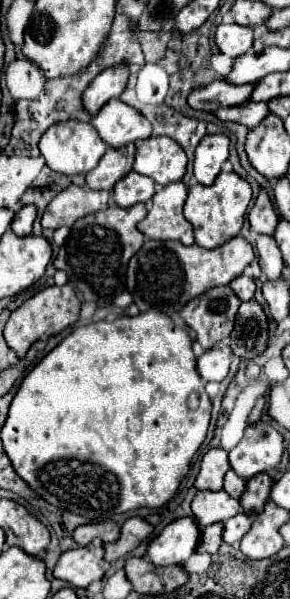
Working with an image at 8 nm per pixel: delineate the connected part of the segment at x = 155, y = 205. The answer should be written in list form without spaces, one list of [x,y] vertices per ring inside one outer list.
[[[169,183],[155,191],[147,217],[137,225],[137,229],[149,239],[173,239],[185,245],[193,245],[193,227],[183,217],[183,201],[187,197],[187,187],[183,183]]]

